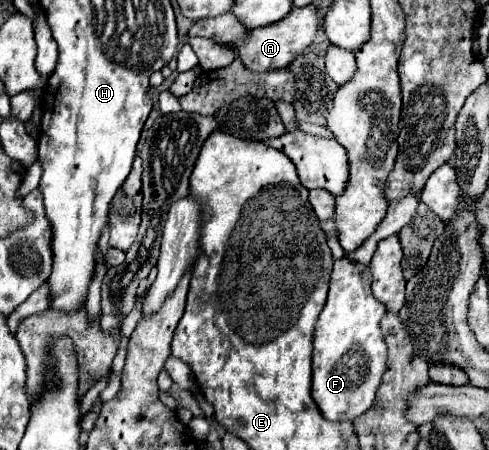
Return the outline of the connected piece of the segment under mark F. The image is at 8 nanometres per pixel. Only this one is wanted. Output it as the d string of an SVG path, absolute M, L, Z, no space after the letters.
M347 256L335 260L327 304L315 324L313 386L311 394L327 420L355 420L375 400L387 364L387 344L381 332L381 318L387 308L373 298L369 266L355 264Z

